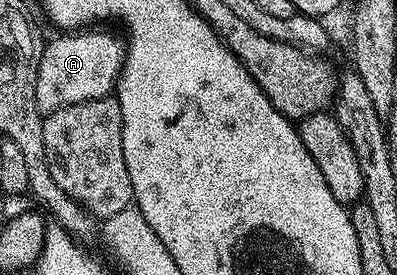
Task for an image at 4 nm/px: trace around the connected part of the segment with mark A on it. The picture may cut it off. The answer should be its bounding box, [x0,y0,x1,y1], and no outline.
[35,28,125,115]

